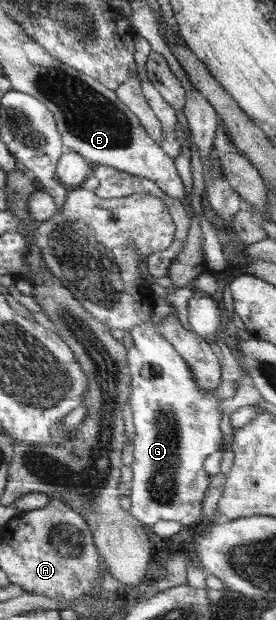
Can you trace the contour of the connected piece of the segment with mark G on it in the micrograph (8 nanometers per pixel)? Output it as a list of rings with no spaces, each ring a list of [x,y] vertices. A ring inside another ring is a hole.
[[[157,298],[154,304],[155,312],[152,322],[140,324],[130,330],[134,346],[128,352],[128,363],[131,368],[131,386],[133,390],[129,396],[129,403],[133,414],[135,436],[133,438],[134,460],[130,465],[133,479],[127,488],[131,507],[129,511],[143,524],[154,526],[160,520],[173,520],[183,525],[194,524],[204,512],[204,498],[208,492],[208,474],[204,462],[211,454],[224,450],[224,434],[222,434],[222,412],[220,412],[220,396],[216,396],[214,389],[200,387],[196,376],[186,360],[176,351],[164,335],[160,334],[159,324],[164,325],[166,317],[175,316],[175,306],[170,300]]]

